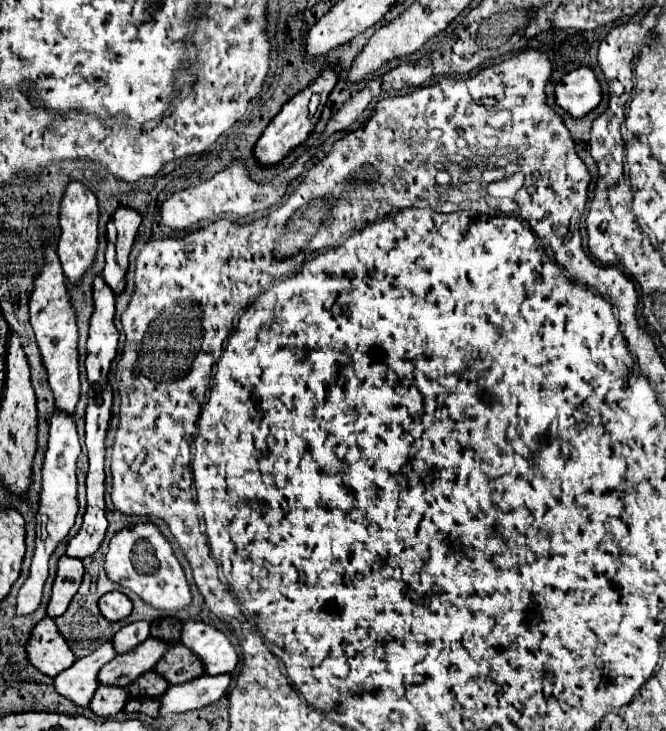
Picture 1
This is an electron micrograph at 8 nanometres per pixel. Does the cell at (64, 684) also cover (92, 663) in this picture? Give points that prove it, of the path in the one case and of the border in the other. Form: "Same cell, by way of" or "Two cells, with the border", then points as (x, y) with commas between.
Same cell, by way of (77, 673)

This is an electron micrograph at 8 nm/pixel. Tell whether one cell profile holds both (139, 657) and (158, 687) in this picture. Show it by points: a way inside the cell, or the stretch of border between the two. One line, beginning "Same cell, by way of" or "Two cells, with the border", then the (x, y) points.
Two cells, with the border (127, 689), (127, 687), (130, 684), (133, 684), (140, 676), (142, 676), (142, 674), (145, 674), (146, 672), (149, 672), (150, 670), (154, 669)

